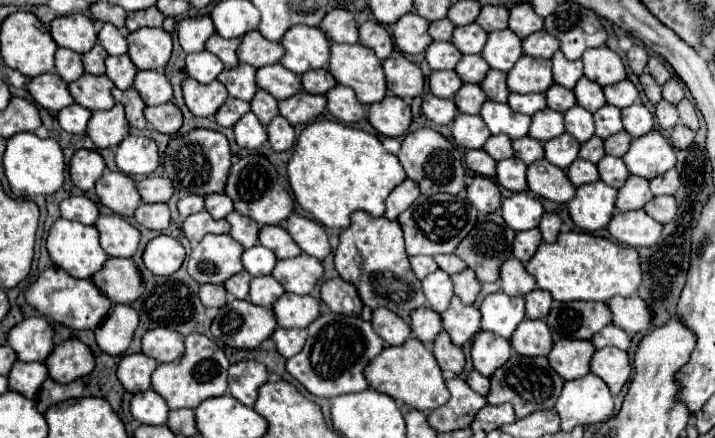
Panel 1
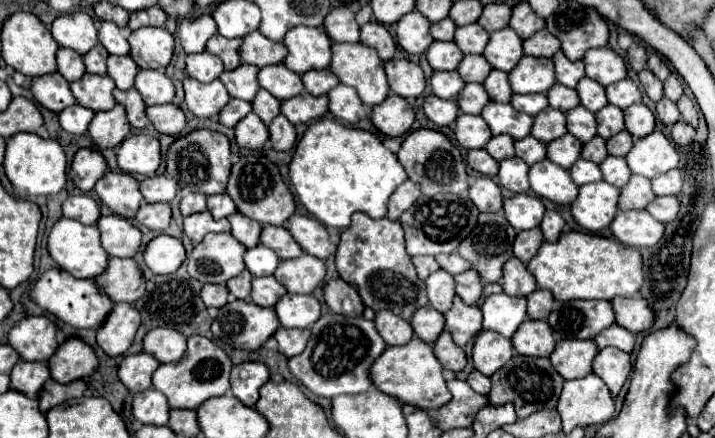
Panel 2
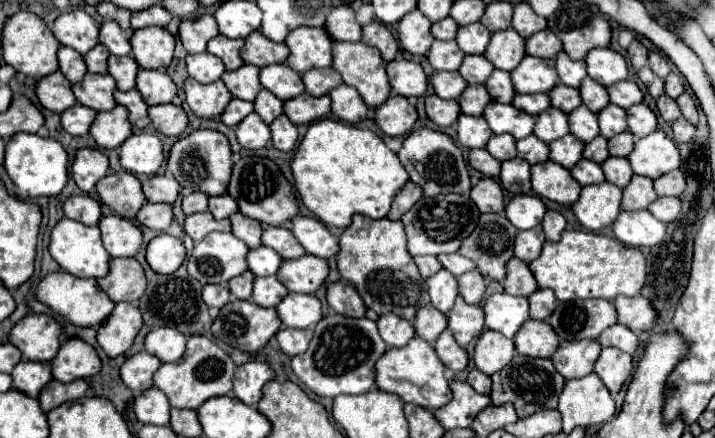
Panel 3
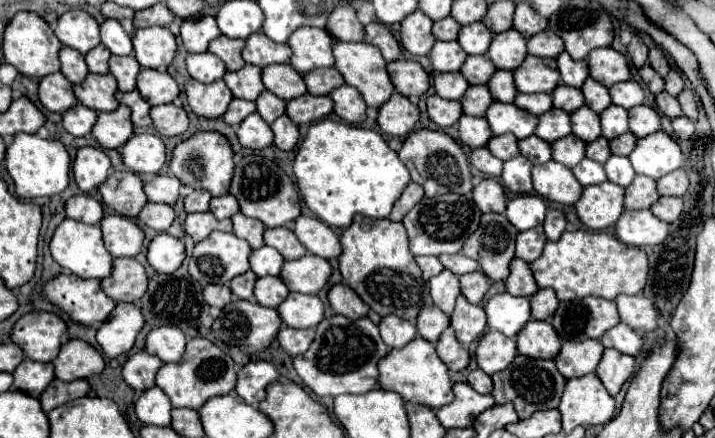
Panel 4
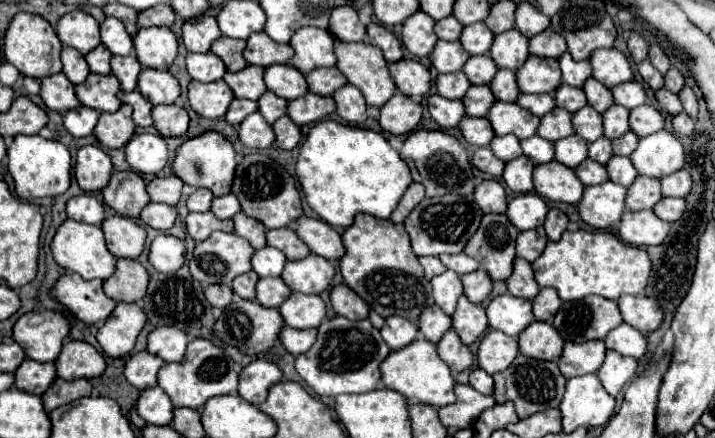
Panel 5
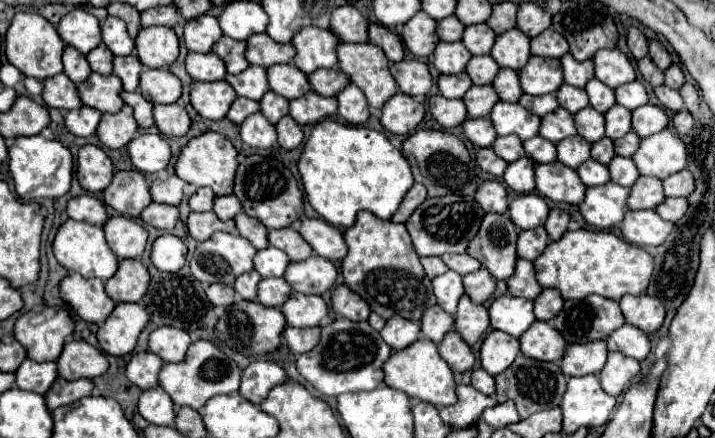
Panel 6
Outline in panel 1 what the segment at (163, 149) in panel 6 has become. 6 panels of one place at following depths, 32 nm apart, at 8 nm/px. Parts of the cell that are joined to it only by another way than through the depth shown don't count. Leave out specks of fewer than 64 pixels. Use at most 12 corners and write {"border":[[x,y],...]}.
{"border":[[128,136],[116,146],[124,174],[150,176],[160,164],[158,144]]}

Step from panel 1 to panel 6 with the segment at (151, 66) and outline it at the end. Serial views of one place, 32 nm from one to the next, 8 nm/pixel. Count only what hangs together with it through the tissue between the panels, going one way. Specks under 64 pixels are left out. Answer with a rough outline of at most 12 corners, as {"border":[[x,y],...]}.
{"border":[[142,28],[138,58],[148,68],[168,70],[178,58],[172,28]]}

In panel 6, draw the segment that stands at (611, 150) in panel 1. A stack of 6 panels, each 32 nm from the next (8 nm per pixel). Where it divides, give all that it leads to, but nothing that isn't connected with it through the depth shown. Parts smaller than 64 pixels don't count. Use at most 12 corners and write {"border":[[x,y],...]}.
{"border":[[636,132],[614,140],[620,156],[632,156],[640,146]]}

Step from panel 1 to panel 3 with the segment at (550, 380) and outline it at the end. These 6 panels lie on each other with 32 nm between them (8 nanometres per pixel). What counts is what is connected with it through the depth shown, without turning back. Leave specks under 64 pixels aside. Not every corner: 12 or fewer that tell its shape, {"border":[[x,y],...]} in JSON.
{"border":[[516,354],[492,374],[492,402],[518,418],[556,408],[564,378],[552,360]]}

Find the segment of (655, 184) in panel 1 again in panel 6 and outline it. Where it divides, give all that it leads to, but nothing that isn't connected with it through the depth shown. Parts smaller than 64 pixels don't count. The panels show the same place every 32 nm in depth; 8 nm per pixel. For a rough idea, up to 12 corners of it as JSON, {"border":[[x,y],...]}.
{"border":[[690,170],[664,180],[666,196],[690,196],[694,176]]}

